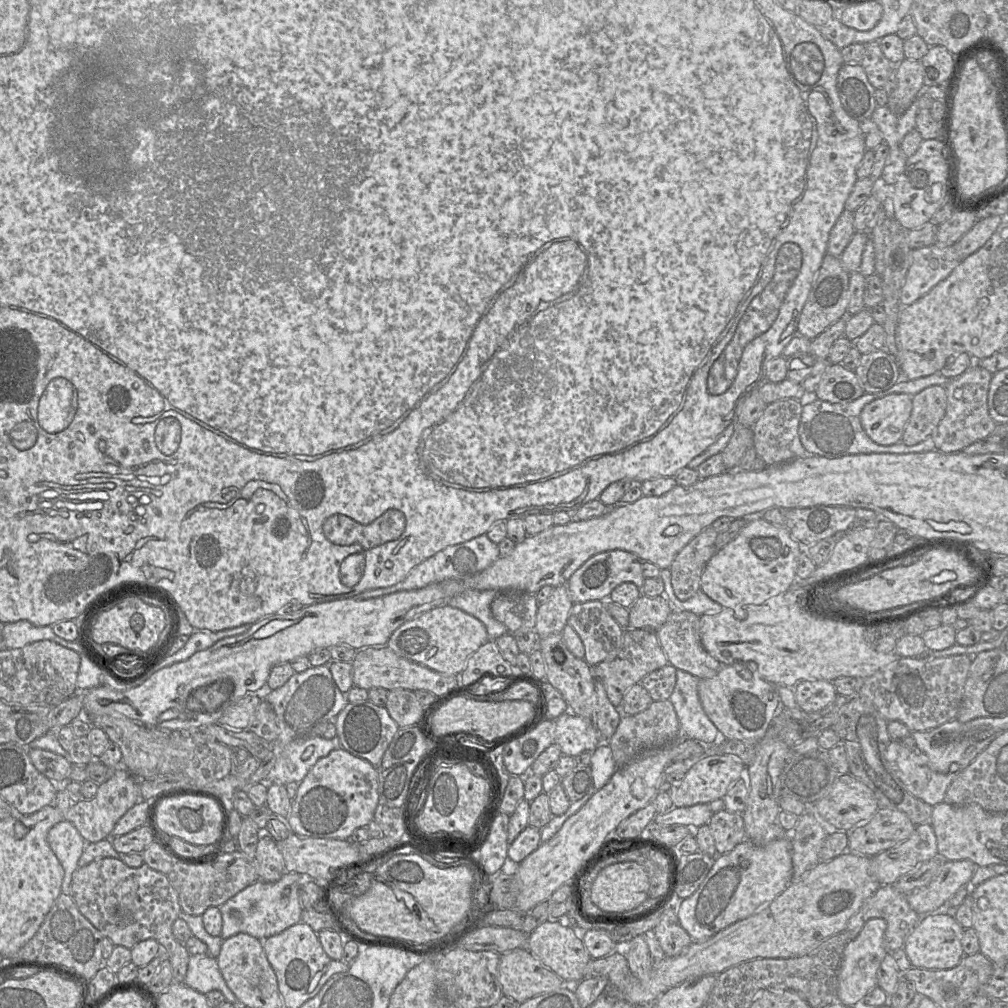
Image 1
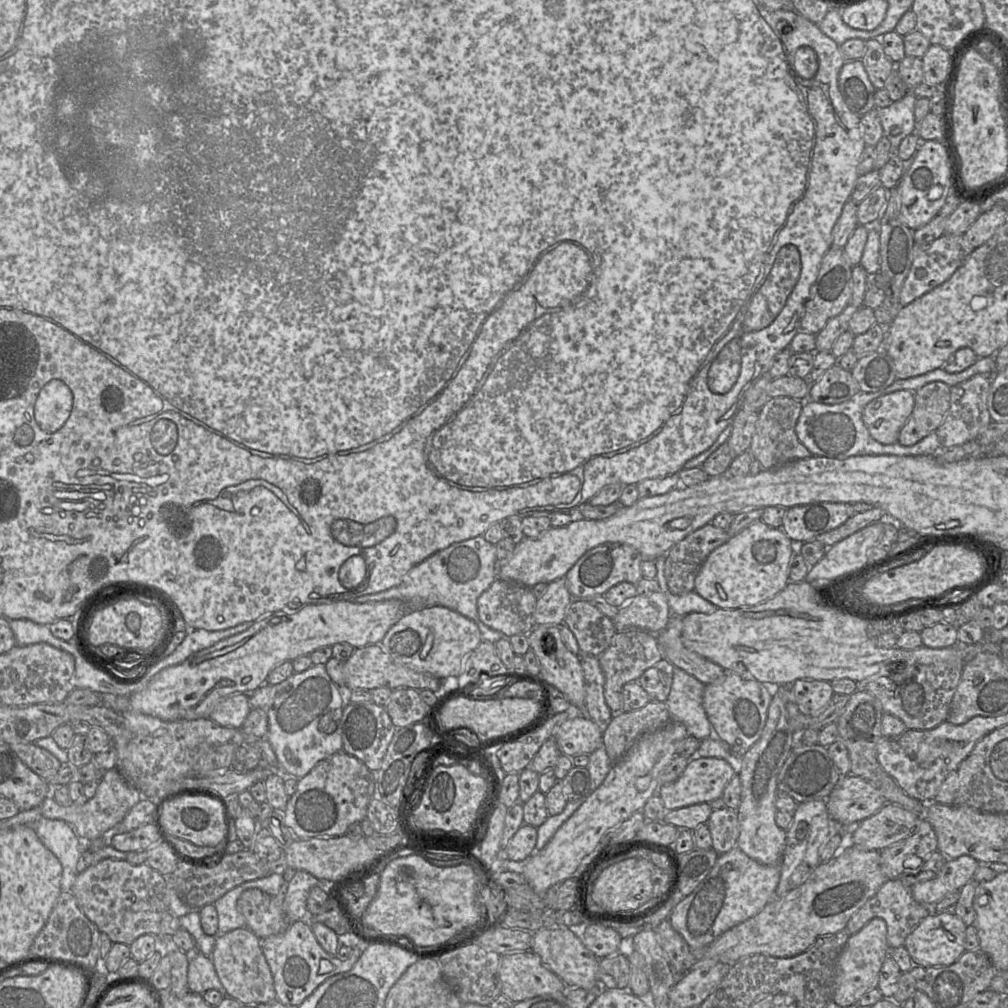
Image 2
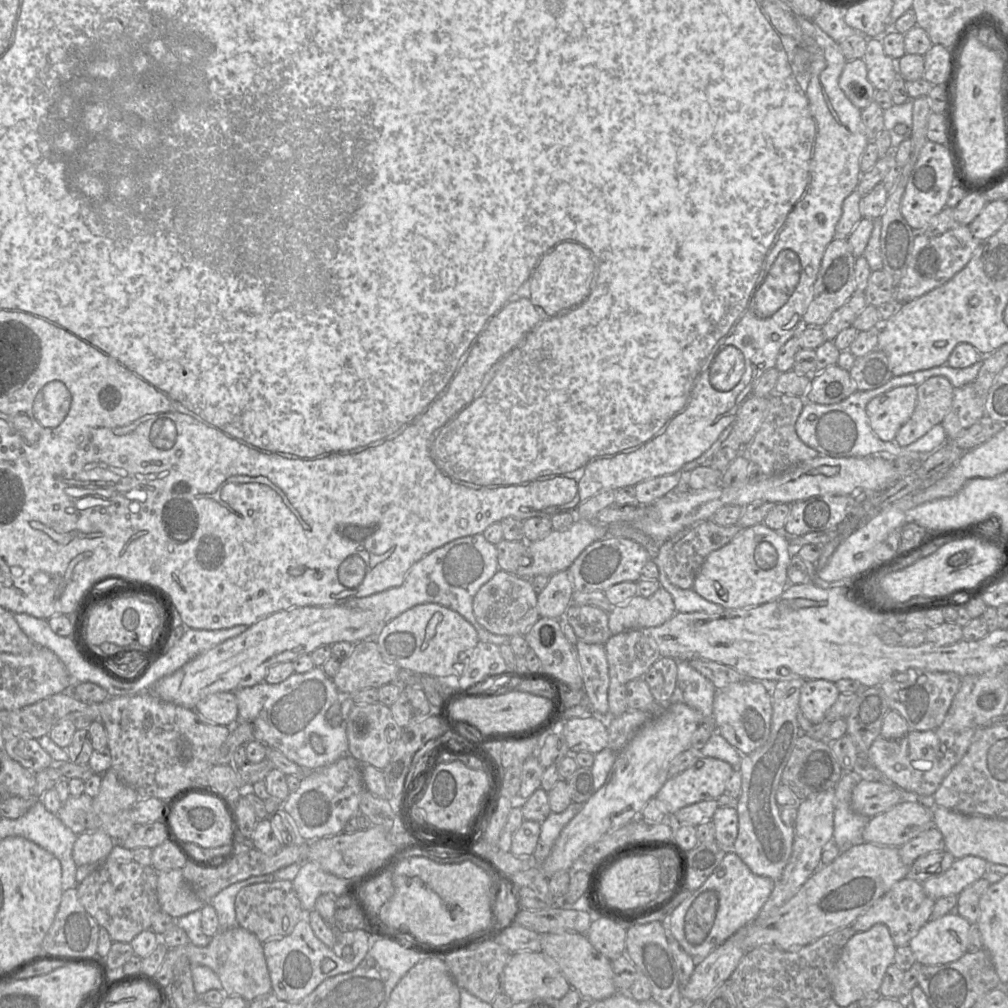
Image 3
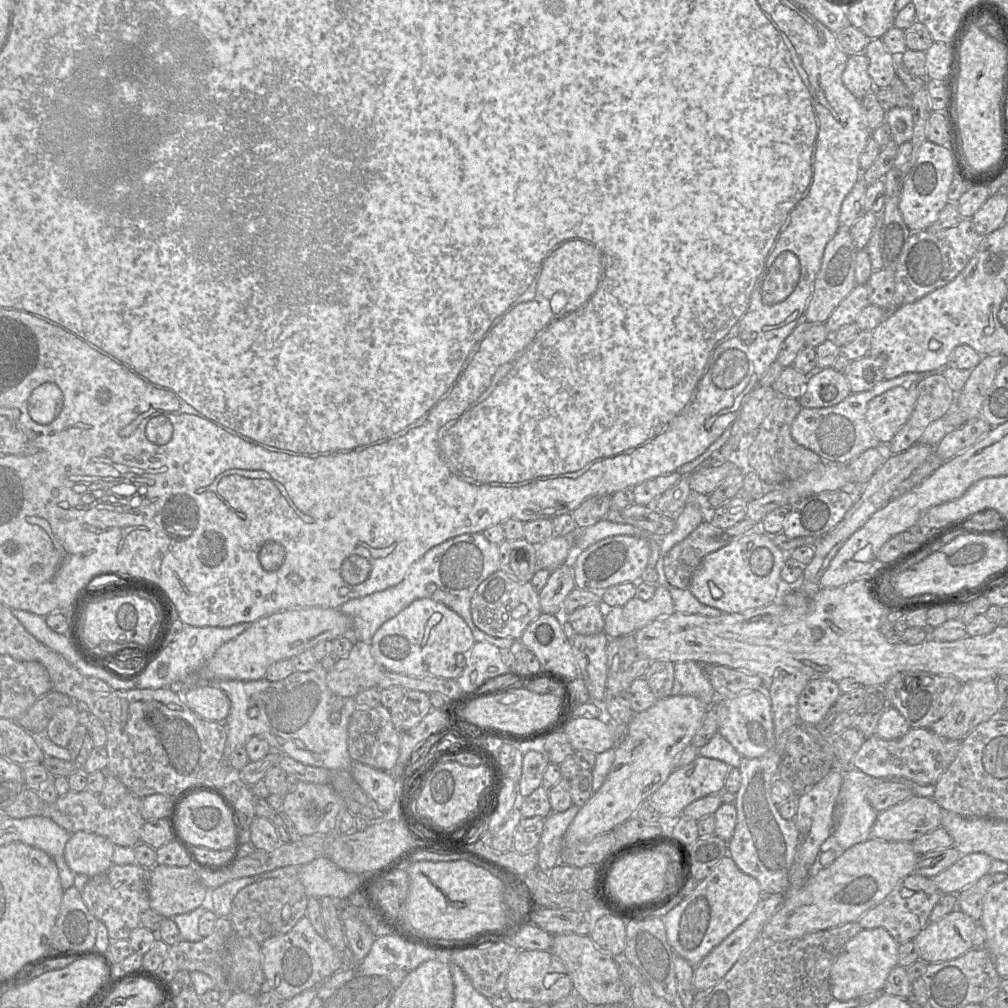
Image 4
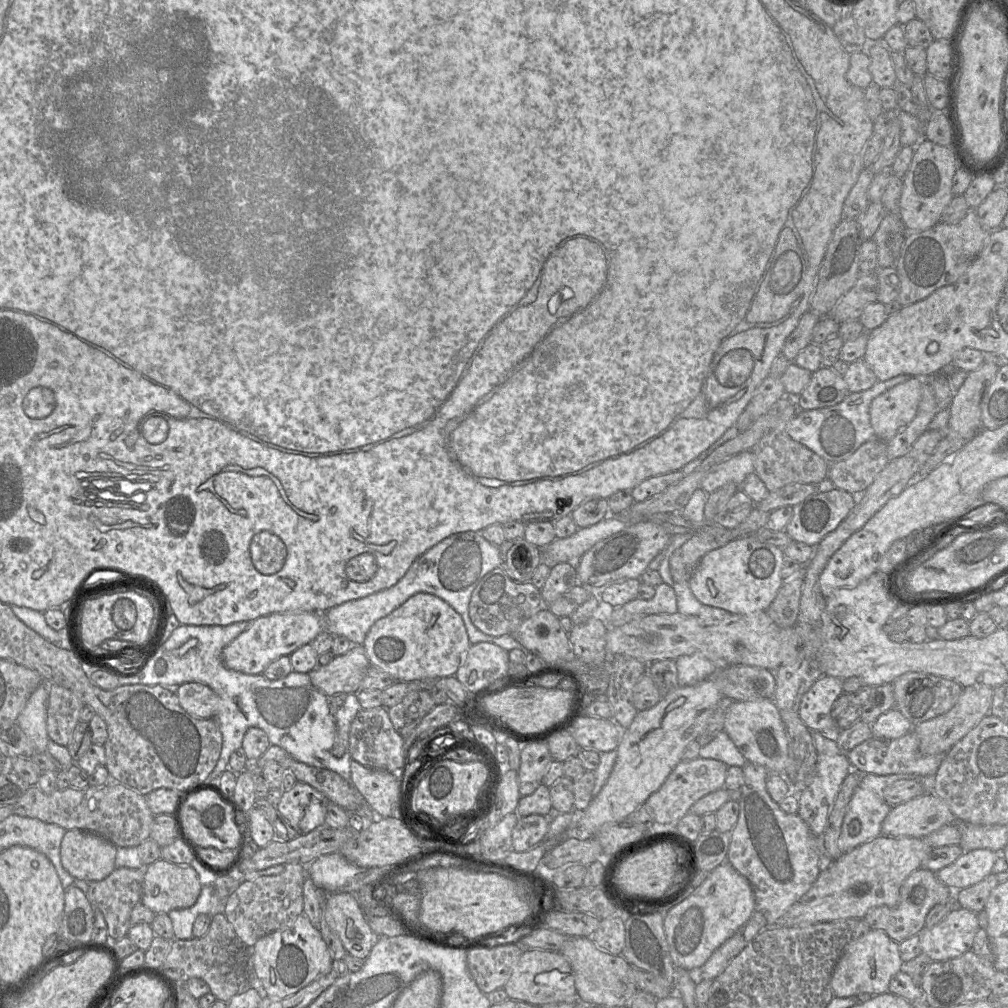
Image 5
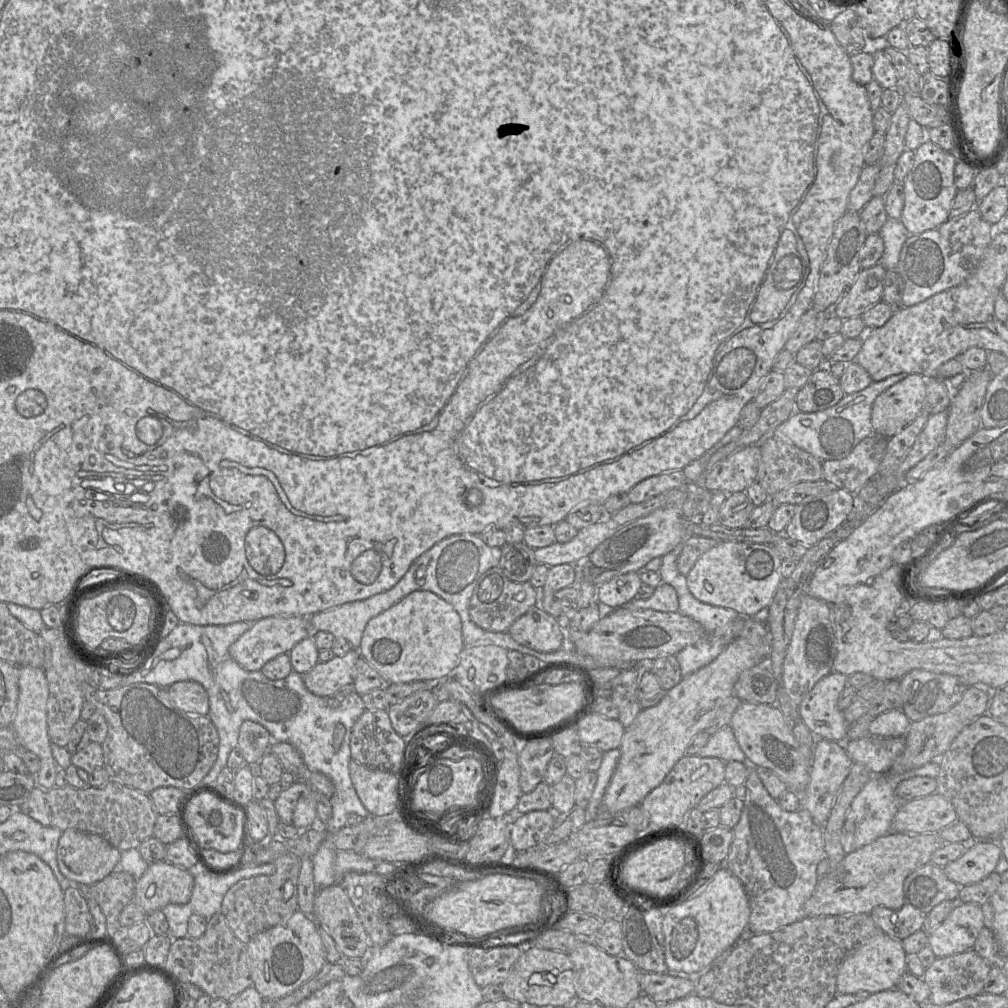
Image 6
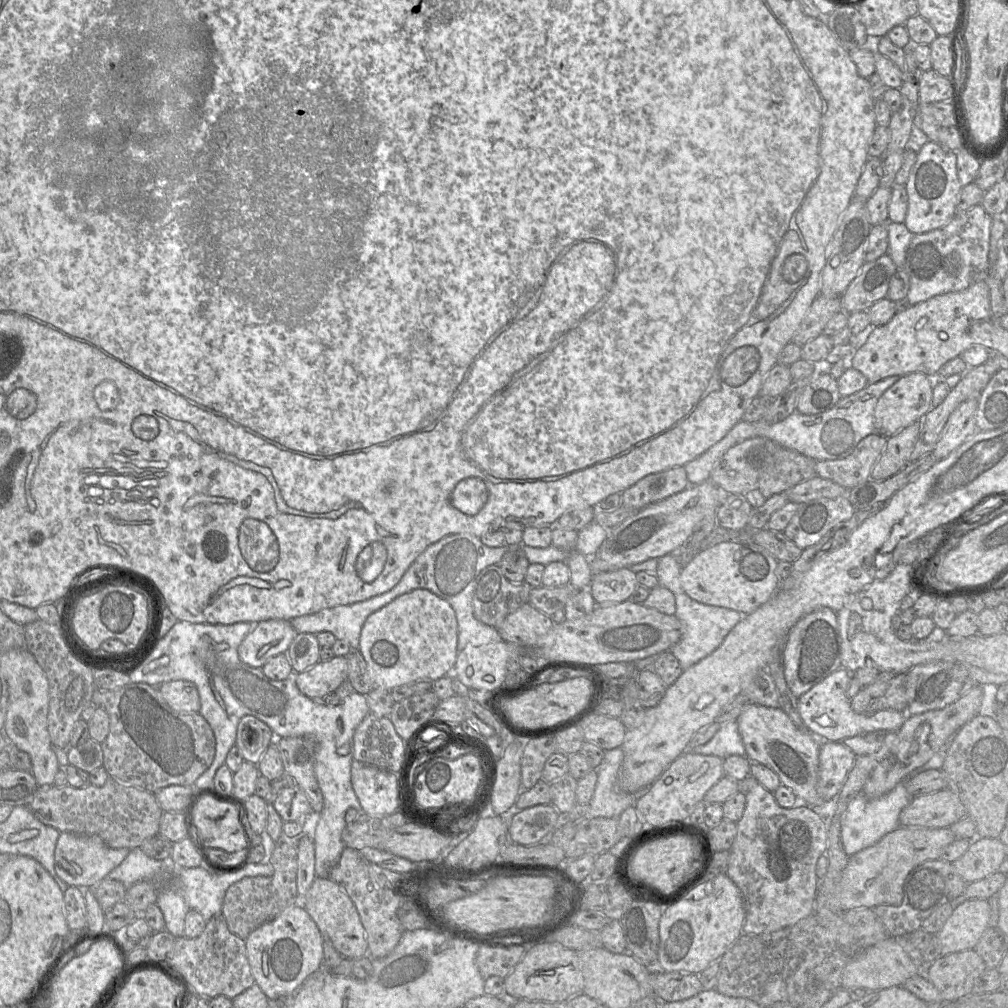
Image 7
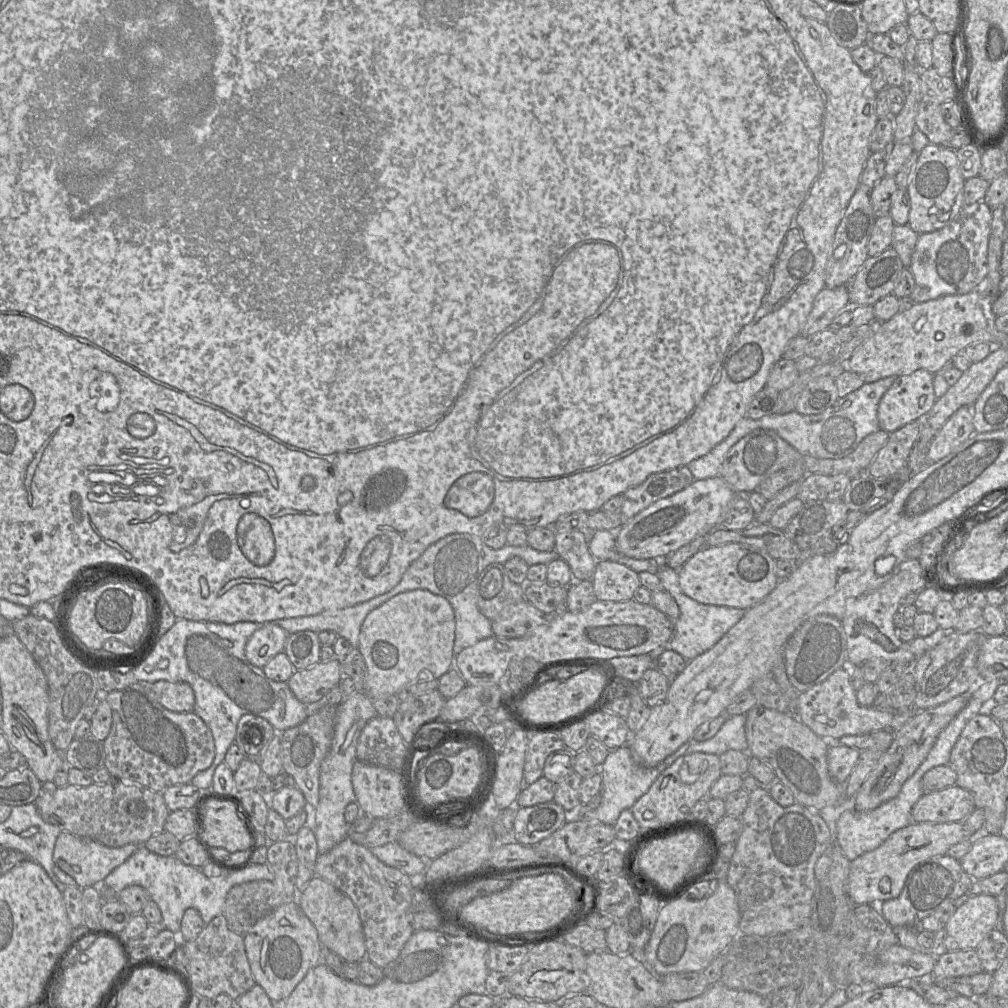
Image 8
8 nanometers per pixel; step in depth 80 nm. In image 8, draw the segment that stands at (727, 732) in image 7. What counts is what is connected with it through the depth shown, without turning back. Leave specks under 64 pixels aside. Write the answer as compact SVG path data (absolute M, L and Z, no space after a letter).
M746 715L730 716L711 739L696 742L690 741L686 753L702 752L718 757L728 750L737 750L749 754L745 733Z

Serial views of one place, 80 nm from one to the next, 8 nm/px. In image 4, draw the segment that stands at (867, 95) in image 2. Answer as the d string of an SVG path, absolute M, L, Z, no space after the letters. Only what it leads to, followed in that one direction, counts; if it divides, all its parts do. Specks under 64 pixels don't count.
M863 52L854 54L848 57L842 73L844 86L858 99L875 90L868 66L869 60Z

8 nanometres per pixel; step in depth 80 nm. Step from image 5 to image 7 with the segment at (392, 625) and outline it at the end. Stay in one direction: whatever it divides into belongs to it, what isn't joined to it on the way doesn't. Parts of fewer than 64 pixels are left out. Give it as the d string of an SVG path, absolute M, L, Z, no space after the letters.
M415 589L367 617L358 651L369 667L374 689L391 691L417 680L436 681L451 674L458 655L457 645L458 622L451 605L427 589Z

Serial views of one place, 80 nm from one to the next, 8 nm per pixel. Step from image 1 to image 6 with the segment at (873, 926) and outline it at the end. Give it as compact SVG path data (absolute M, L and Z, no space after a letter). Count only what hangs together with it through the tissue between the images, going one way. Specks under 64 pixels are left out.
M879 931L856 946L839 965L836 980L838 994L855 994L867 991L870 994L896 987L900 978L907 973L906 952L902 940L896 940Z

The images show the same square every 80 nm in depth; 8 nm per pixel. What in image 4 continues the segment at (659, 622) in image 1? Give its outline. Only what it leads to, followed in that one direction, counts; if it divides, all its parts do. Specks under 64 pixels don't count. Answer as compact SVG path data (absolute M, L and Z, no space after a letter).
M656 585L654 596L647 601L634 597L623 606L606 610L604 632L609 638L633 634L654 620L676 612L667 588Z

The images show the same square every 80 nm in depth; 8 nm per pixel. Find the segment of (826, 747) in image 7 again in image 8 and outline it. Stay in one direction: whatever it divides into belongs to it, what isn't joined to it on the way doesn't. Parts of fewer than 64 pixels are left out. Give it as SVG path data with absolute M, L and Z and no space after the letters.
M830 742L827 751L827 766L831 779L838 784L845 784L852 773L861 751L840 744Z

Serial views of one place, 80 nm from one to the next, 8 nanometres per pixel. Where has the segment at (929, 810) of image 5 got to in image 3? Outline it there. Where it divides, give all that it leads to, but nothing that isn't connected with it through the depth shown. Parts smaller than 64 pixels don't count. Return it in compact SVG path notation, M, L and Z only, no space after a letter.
M907 797L889 810L871 817L862 840L900 847L932 826L932 808Z

